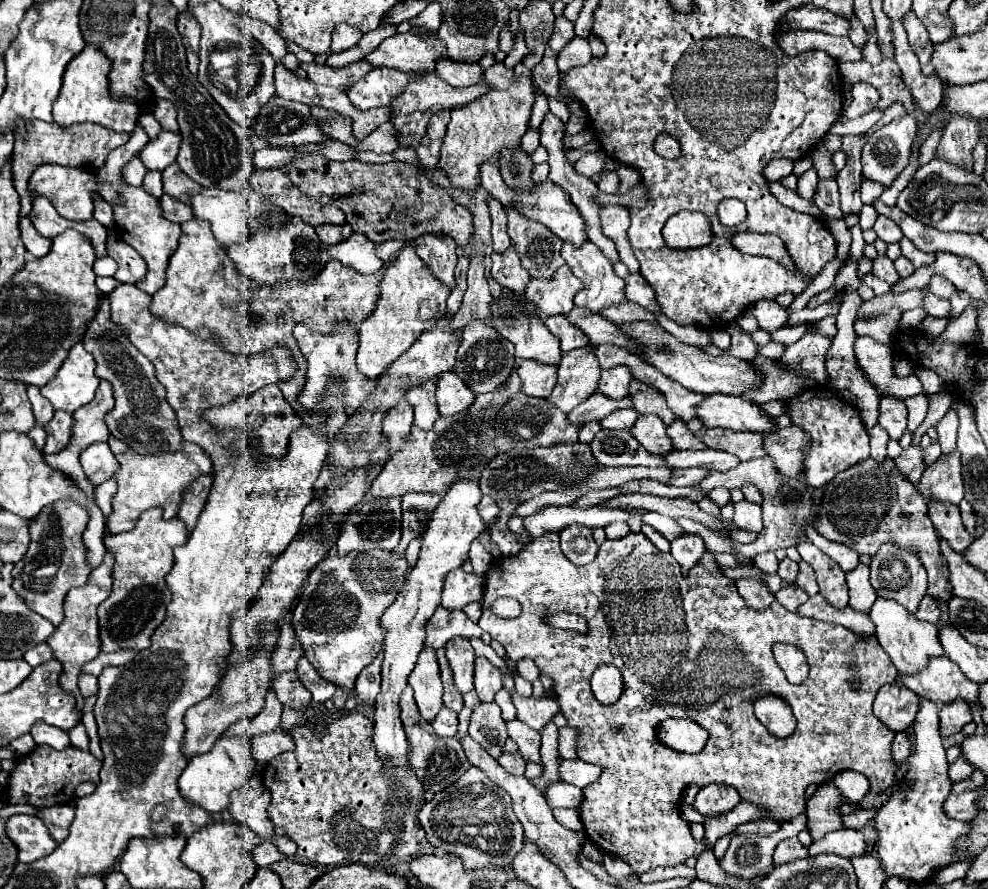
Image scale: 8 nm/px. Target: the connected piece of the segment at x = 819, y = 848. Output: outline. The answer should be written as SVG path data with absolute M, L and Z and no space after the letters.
M837 829L827 833L827 837L813 841L809 847L809 855L821 855L821 853L835 853L841 857L859 857L863 855L867 849L865 837L861 831L853 831L853 829Z

